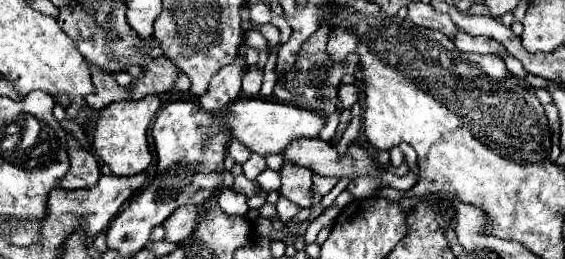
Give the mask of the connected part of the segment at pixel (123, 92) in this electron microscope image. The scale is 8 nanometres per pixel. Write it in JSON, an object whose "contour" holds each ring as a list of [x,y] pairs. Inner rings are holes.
{"contour":[[[92,64],[90,66],[90,72],[92,72],[92,80],[94,80],[94,86],[96,86],[96,94],[94,96],[88,96],[86,102],[94,108],[94,110],[100,110],[100,108],[106,108],[108,104],[112,102],[120,102],[120,100],[130,100],[134,88],[132,86],[120,86],[108,72],[98,72],[98,68],[94,68]]]}

